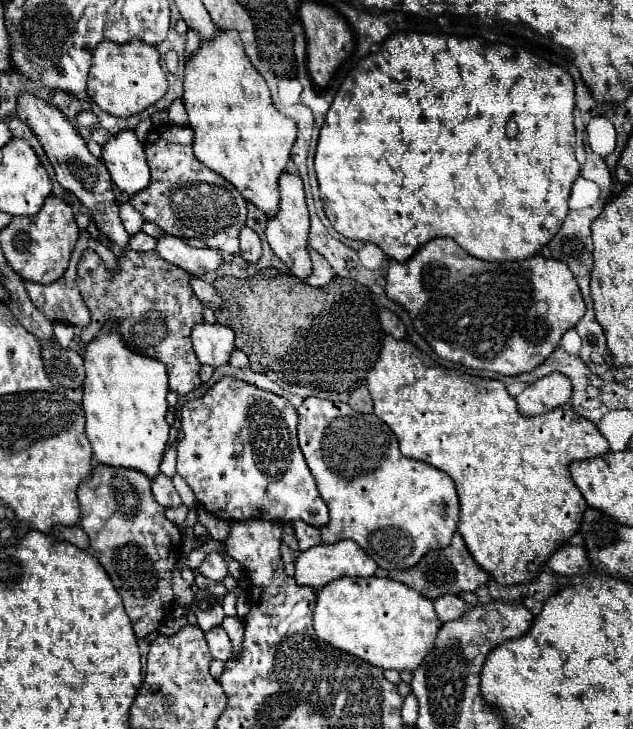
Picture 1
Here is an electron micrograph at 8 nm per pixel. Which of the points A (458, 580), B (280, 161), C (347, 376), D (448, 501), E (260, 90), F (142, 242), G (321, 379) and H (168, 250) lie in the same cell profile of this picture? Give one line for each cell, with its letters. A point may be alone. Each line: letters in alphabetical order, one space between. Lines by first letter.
A
B E
C G
D
F
H

